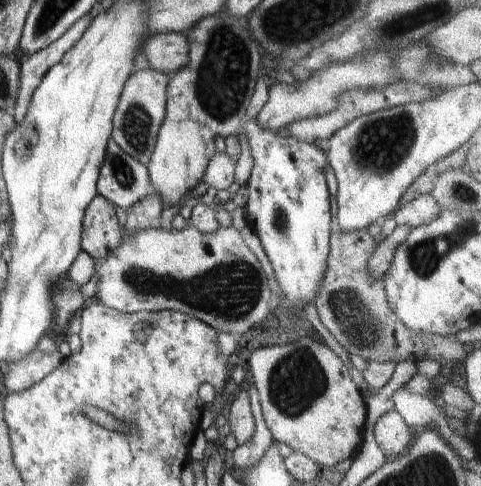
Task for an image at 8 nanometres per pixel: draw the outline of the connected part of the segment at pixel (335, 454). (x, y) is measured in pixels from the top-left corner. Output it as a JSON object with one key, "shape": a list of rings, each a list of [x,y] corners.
{"shape":[[[298,339],[286,345],[260,347],[250,357],[250,371],[258,391],[264,421],[278,443],[286,443],[294,452],[307,455],[318,465],[334,468],[348,457],[355,457],[362,445],[366,423],[366,404],[354,384],[348,368],[330,350],[314,339]]]}

